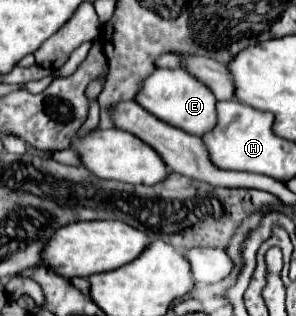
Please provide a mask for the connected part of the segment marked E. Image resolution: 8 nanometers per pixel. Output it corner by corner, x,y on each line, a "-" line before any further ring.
158,68
150,78
142,84
142,90
136,96
136,102
146,108
156,118
164,120
166,124
172,124
184,132
190,132
194,136
204,136
218,124
216,114
216,96
214,92
200,82
196,76
192,76
186,70
168,70

